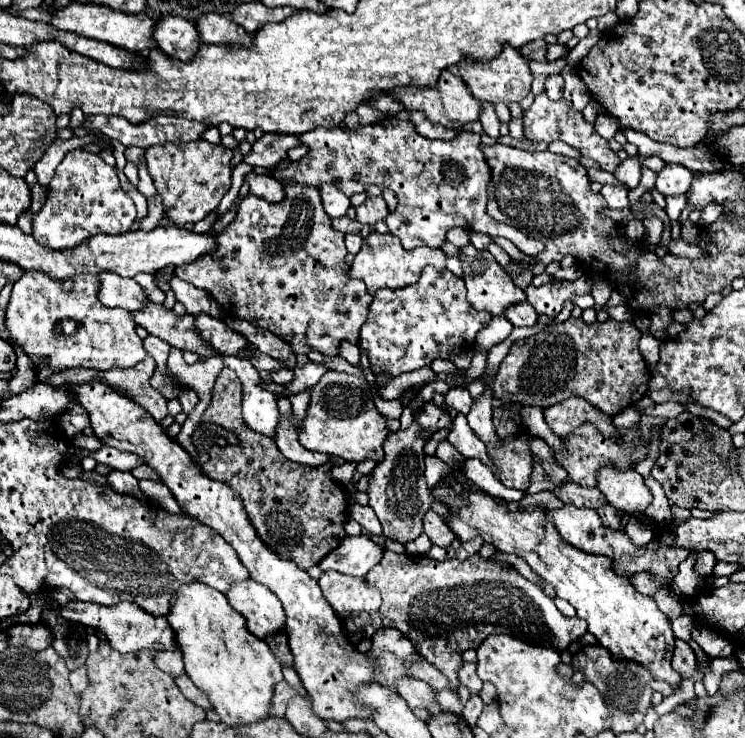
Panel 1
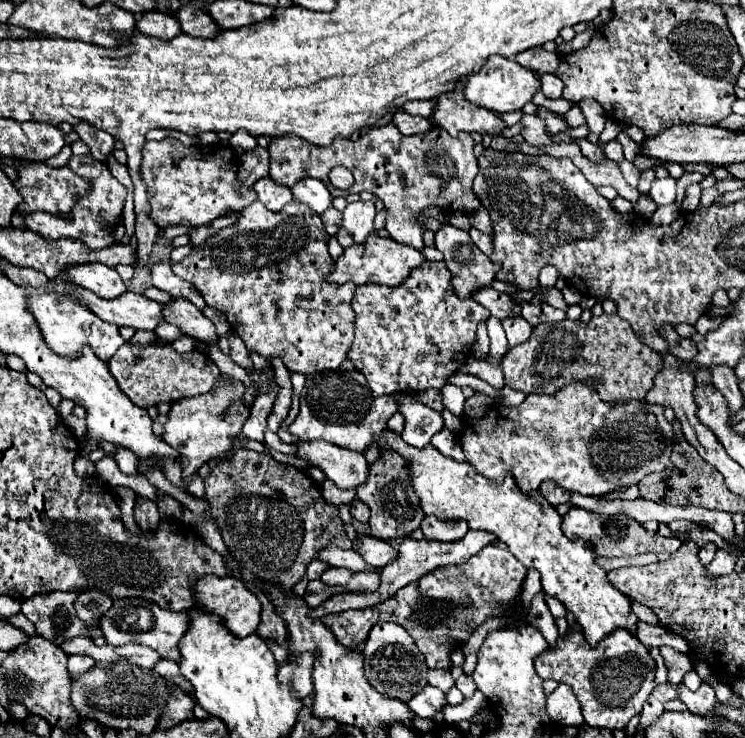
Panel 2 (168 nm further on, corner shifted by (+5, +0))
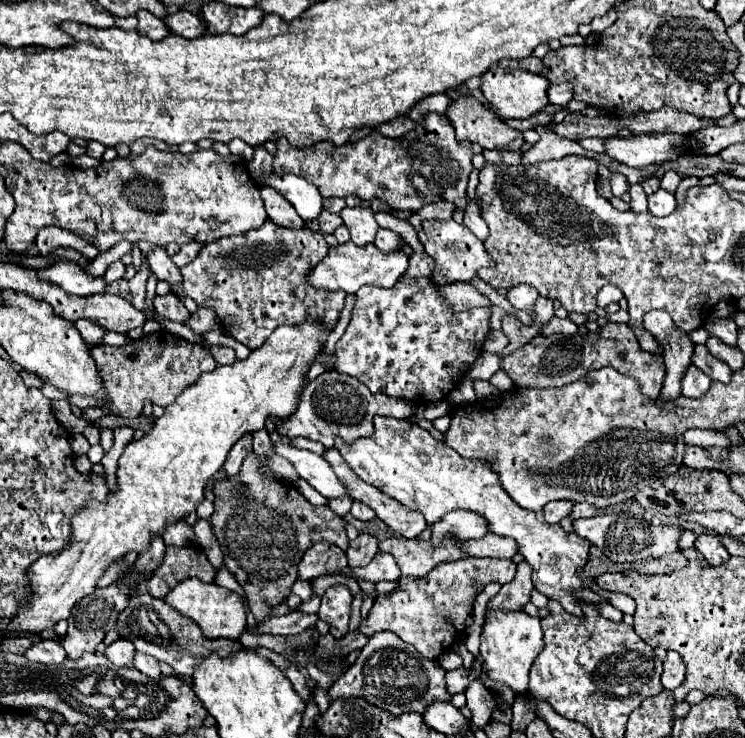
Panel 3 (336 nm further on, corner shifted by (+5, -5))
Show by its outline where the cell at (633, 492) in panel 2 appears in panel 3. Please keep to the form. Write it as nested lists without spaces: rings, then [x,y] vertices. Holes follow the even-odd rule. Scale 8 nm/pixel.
[[[575,503],[570,516],[573,520],[577,520],[580,518],[591,518],[592,516],[596,516],[598,513],[598,509],[588,503]]]

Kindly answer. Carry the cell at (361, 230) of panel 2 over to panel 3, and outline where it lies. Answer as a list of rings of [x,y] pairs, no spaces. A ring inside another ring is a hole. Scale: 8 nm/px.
[[[344,208],[340,212],[346,228],[350,230],[350,236],[352,236],[352,242],[358,244],[358,246],[364,246],[364,244],[370,244],[374,238],[376,238],[376,232],[378,232],[378,224],[374,220],[374,212],[370,208]]]

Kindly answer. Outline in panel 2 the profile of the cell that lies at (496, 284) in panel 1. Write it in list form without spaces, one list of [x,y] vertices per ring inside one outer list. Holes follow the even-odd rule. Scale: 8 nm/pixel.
[[[452,225],[442,227],[436,233],[436,249],[440,249],[444,253],[444,263],[452,273],[452,287],[460,299],[470,299],[476,291],[480,291],[484,287],[492,287],[492,283],[496,281],[498,265],[492,263],[486,255],[482,255],[482,251],[478,251],[478,247],[474,247],[474,241],[470,239],[470,235],[466,231],[460,231]]]

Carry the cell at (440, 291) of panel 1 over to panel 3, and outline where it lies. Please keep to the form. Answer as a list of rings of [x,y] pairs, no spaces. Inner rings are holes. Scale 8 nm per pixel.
[[[424,252],[410,256],[408,270],[398,278],[392,288],[378,286],[362,286],[356,294],[356,306],[352,310],[352,320],[344,332],[344,336],[336,342],[336,360],[334,368],[340,374],[348,374],[360,380],[372,394],[380,392],[392,398],[410,400],[416,406],[444,400],[450,390],[468,374],[470,366],[482,354],[484,336],[490,332],[490,316],[492,310],[486,306],[466,310],[454,314],[442,296],[434,290],[434,282],[430,280],[430,272],[434,268],[434,260]]]

